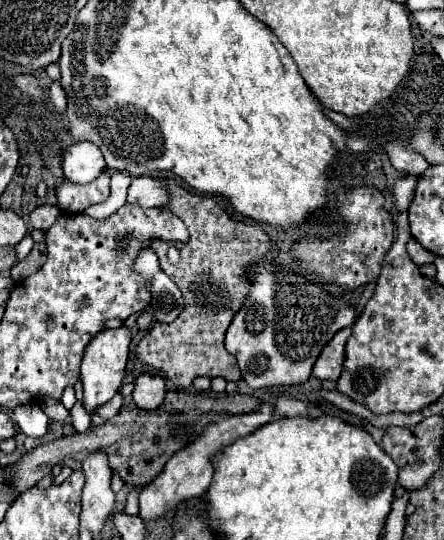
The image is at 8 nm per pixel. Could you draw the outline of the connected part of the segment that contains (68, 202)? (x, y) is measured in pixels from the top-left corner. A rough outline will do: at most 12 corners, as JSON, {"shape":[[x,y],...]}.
{"shape":[[109,172],[89,184],[63,182],[61,210],[81,212],[109,198]]}

